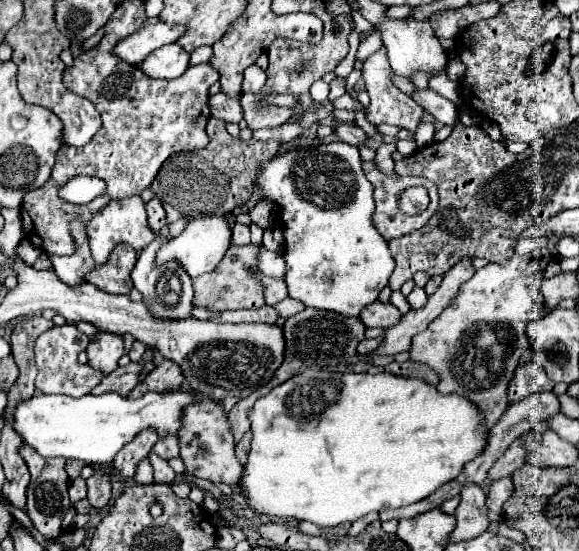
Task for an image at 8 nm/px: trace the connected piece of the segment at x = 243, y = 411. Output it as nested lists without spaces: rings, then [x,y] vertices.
[[[255,391],[253,395],[249,395],[247,399],[239,401],[239,403],[229,411],[229,425],[231,425],[231,435],[233,435],[235,443],[239,443],[241,437],[249,431],[247,409],[251,409],[251,405],[255,403],[255,399],[257,399],[261,393],[263,393],[263,391]]]

